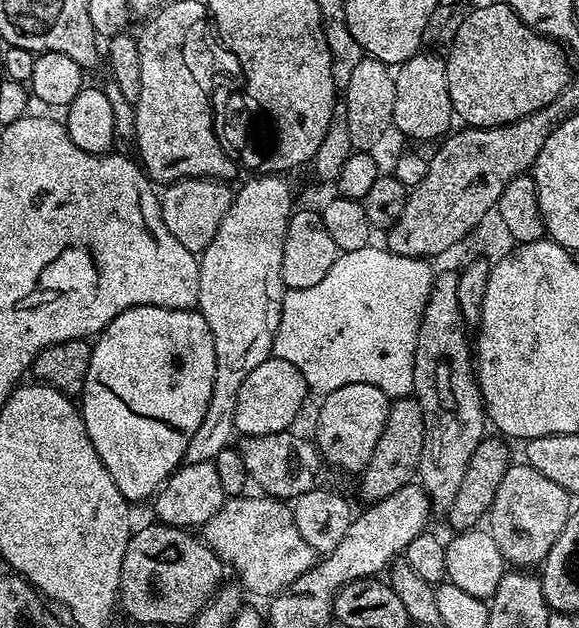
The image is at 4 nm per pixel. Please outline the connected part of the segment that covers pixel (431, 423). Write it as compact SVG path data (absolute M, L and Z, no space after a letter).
M455 271L444 272L435 277L434 287L424 307L424 316L420 320L420 329L416 335L414 350L414 399L422 406L424 415L424 441L422 442L422 458L418 480L431 500L431 511L446 514L458 494L458 486L462 486L462 478L466 478L466 470L470 466L470 458L474 458L474 450L485 438L486 413L484 399L474 367L474 344L468 340L470 325L464 319L462 306L458 306L458 275Z

